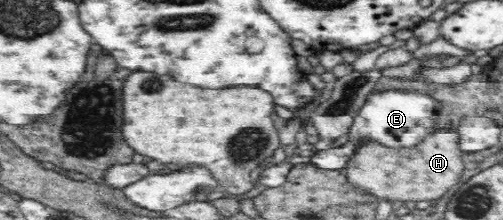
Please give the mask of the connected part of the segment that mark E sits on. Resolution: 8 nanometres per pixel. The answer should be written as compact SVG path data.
M381 89L372 91L355 115L347 141L340 147L317 151L311 163L325 170L340 170L346 167L349 158L356 152L361 141L375 140L389 148L414 148L433 129L438 129L436 101L426 93L414 89Z

